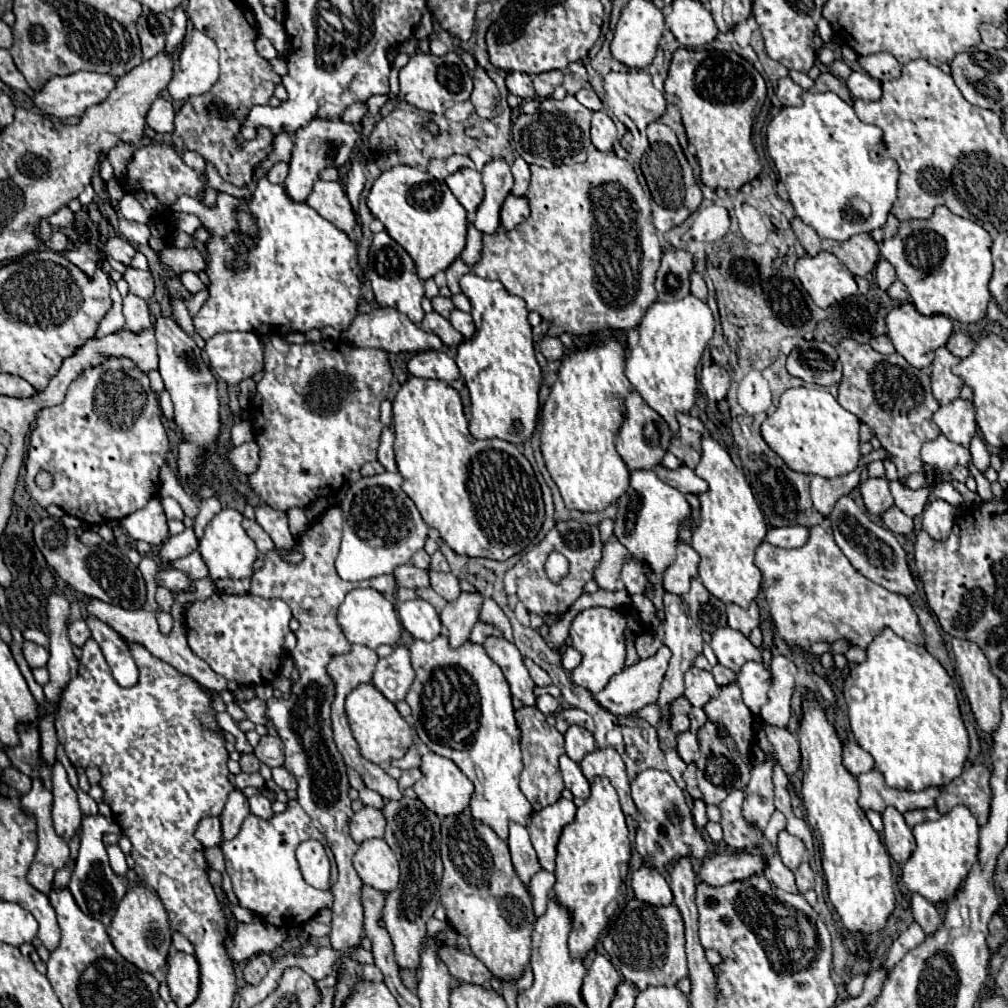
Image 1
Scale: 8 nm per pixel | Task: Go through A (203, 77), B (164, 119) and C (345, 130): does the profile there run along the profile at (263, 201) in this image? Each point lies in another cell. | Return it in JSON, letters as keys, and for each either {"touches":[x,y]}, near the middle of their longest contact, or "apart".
{"A":"apart","B":"apart","C":{"touches":[291,197]}}

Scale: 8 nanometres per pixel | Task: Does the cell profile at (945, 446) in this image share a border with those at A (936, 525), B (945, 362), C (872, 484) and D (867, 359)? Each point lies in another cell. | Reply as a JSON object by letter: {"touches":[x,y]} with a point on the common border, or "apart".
{"A":"apart","B":"apart","C":"apart","D":{"touches":[921,455]}}

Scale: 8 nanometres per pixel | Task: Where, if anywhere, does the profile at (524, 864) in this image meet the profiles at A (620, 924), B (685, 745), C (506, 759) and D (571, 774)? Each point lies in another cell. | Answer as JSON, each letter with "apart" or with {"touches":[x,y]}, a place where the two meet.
{"A":"apart","B":"apart","C":{"touches":[516,823]},"D":"apart"}

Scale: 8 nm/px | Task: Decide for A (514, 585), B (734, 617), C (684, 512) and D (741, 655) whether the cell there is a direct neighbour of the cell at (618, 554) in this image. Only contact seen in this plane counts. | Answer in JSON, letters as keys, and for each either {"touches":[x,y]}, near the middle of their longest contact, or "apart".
{"A":{"touches":[600,560]},"B":"apart","C":{"touches":[622,545]},"D":"apart"}

